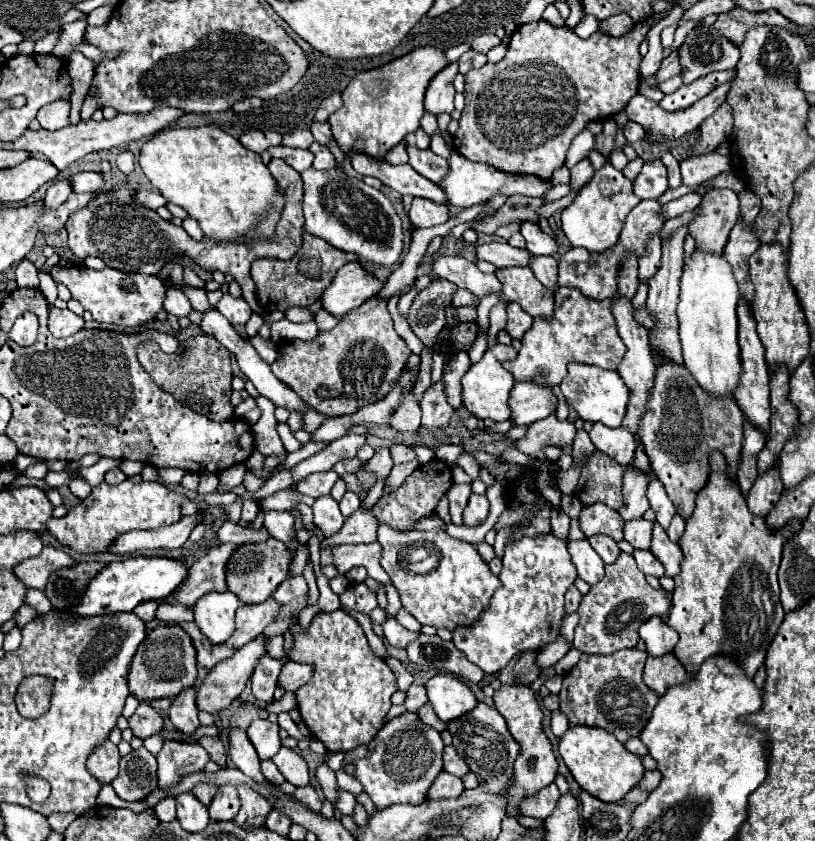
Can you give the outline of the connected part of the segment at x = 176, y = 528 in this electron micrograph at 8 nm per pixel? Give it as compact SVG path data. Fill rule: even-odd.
M198 515L182 517L178 523L170 527L150 529L150 531L128 531L118 535L112 545L108 545L108 553L132 553L136 549L176 549L186 543L192 529L202 521Z

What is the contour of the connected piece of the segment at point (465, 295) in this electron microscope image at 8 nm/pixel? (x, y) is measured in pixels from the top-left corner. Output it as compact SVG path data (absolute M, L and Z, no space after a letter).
M458 289L456 291L456 295L454 295L454 299L452 299L452 305L456 305L456 307L464 307L464 305L472 305L472 303L476 303L478 299L470 293L470 291L464 291L464 289Z

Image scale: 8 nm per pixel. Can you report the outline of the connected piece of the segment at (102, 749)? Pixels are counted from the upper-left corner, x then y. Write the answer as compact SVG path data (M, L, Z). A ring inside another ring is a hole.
M106 739L104 743L100 743L100 747L96 747L96 751L92 751L92 755L88 755L86 767L96 779L112 783L114 777L118 775L118 761L120 761L118 747Z

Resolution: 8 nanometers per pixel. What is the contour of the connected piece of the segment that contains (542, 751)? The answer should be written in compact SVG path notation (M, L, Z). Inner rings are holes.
M502 685L494 693L494 707L500 715L504 715L512 737L520 745L520 755L518 755L518 759L514 763L514 769L512 769L512 781L506 787L508 817L520 817L522 815L520 813L520 803L526 797L536 795L542 787L546 787L554 781L558 763L556 763L556 757L552 753L552 745L542 731L542 711L540 711L536 695L530 687L526 687L526 685Z

